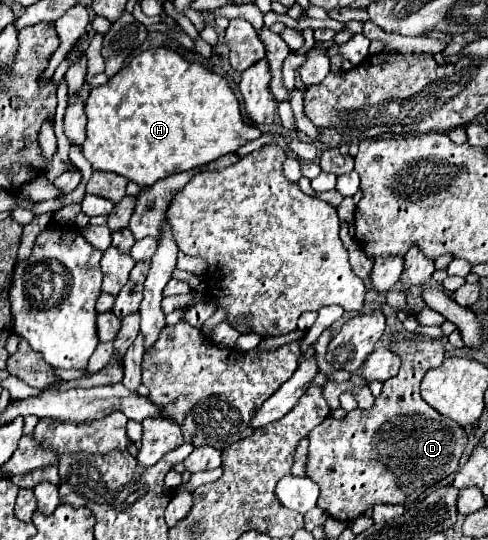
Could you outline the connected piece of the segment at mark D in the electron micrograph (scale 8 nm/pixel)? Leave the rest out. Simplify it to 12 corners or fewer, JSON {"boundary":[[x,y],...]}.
{"boundary":[[397,342],[369,410],[309,438],[317,506],[353,522],[457,472],[457,422],[419,394],[437,342]]}

